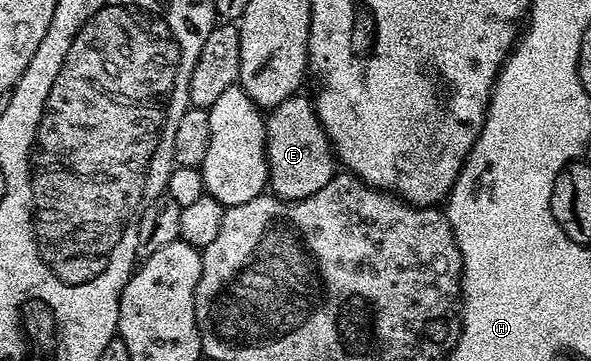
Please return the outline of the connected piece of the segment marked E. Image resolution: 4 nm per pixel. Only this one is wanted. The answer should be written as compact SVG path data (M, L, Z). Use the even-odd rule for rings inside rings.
M295 94L267 113L264 122L264 147L268 154L268 183L271 195L287 202L310 198L310 194L318 194L337 175L338 161L332 151L332 145L320 120L316 117L316 109L313 101L308 100L303 94Z

